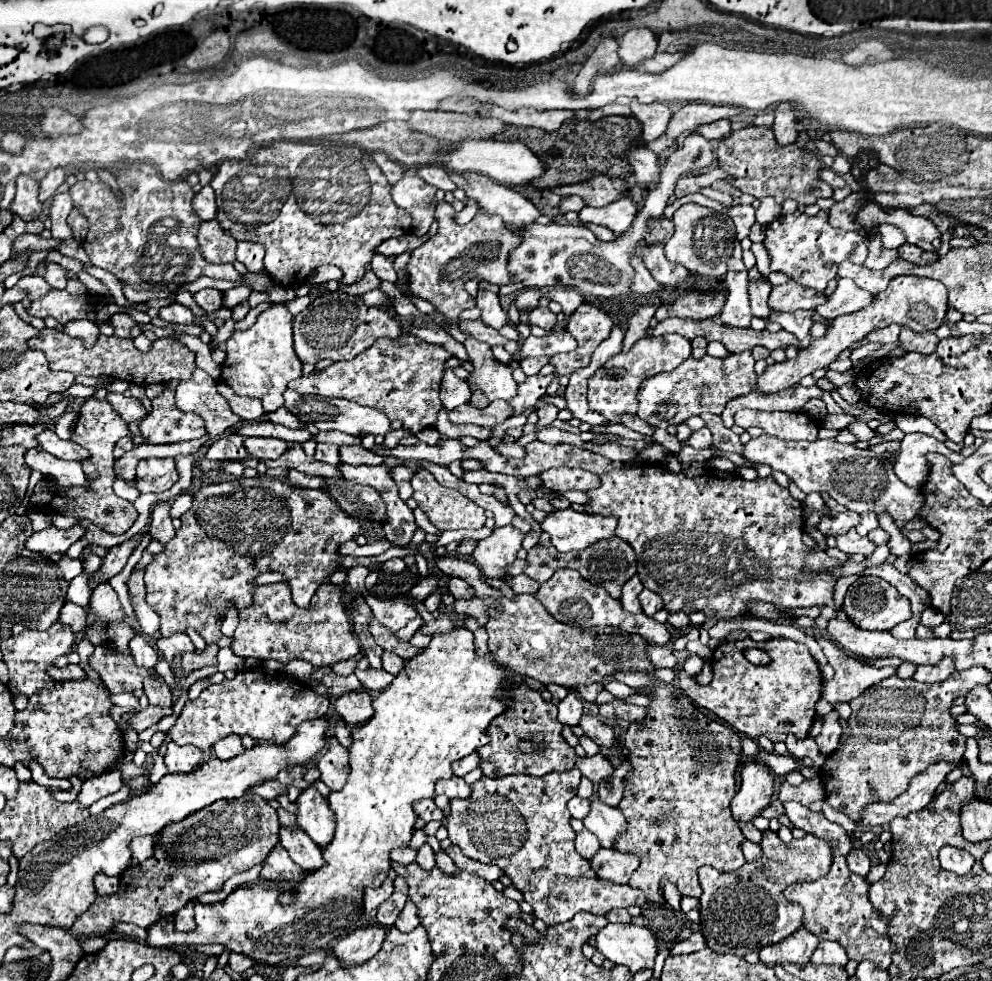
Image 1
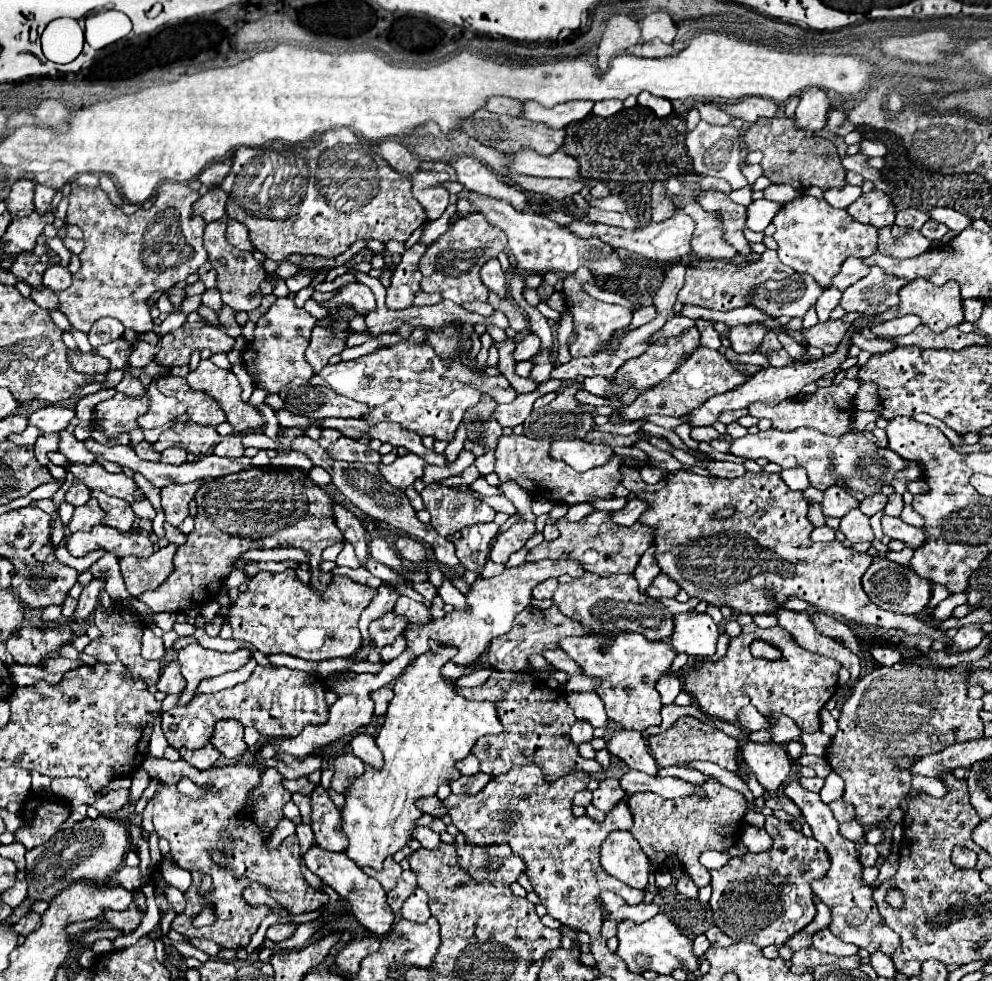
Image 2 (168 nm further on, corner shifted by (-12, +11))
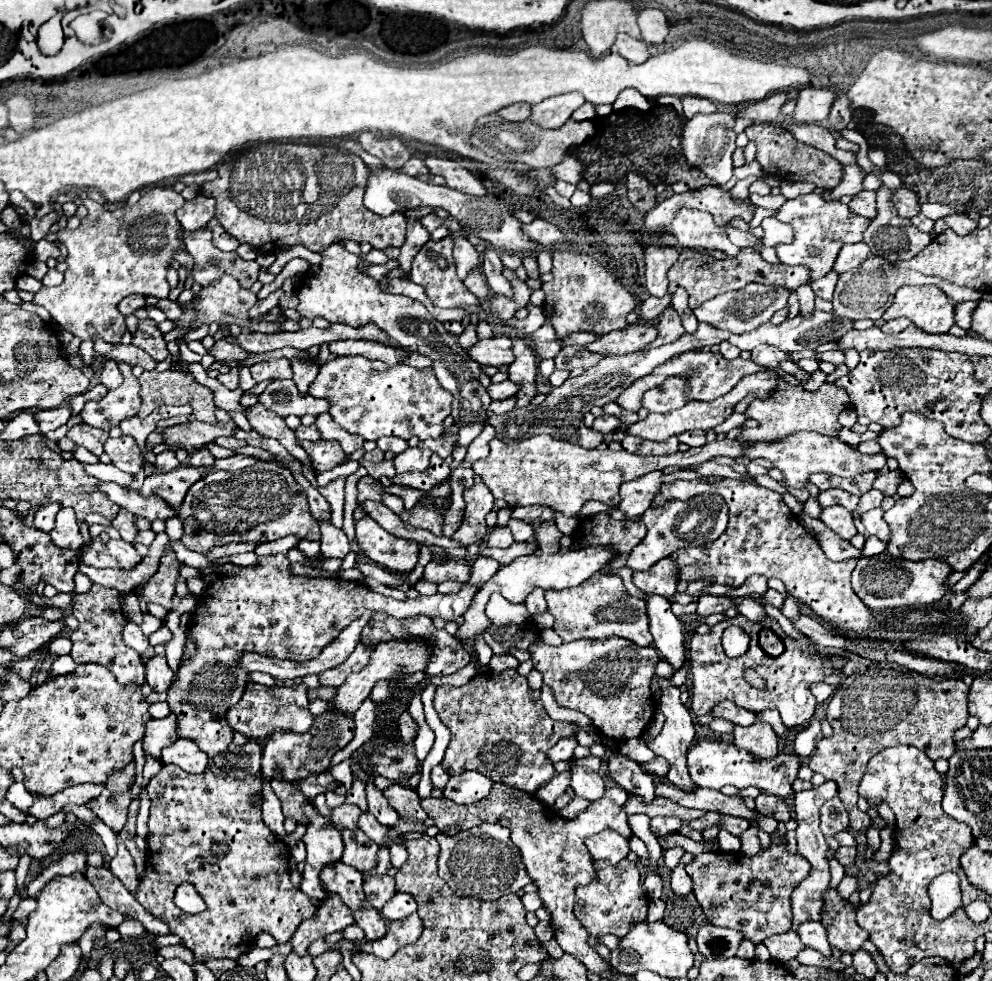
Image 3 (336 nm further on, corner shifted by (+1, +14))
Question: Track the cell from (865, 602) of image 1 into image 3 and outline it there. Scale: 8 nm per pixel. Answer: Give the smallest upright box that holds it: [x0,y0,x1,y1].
[852,552,952,610]

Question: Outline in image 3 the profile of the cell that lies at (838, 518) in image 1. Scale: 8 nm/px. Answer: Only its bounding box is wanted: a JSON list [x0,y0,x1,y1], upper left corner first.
[858,490,884,514]

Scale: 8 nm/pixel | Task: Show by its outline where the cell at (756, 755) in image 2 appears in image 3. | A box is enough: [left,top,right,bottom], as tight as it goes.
[734,720,778,758]

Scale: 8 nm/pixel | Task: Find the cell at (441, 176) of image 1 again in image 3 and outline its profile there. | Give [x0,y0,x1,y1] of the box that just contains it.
[402,158,428,176]

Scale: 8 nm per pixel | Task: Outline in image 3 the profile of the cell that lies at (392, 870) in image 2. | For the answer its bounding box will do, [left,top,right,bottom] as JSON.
[342,830,378,872]

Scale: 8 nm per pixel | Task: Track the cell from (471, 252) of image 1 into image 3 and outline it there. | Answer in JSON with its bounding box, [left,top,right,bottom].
[410,236,478,308]

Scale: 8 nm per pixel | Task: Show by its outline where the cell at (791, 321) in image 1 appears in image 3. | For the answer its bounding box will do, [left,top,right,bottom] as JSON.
[810,270,838,300]

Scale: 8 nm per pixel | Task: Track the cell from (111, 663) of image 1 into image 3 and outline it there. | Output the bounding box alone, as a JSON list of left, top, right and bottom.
[70,584,144,684]

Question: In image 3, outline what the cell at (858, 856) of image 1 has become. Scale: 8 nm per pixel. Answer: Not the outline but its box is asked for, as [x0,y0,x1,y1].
[836,846,856,866]

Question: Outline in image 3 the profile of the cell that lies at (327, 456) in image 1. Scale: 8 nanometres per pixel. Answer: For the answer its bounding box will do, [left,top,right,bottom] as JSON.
[294,426,320,442]

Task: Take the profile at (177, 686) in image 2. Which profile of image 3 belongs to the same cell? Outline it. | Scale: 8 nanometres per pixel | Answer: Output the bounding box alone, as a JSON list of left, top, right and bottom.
[144,656,174,692]

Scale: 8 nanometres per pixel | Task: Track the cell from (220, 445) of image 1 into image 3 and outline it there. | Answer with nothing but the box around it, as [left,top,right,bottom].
[190,448,214,466]

